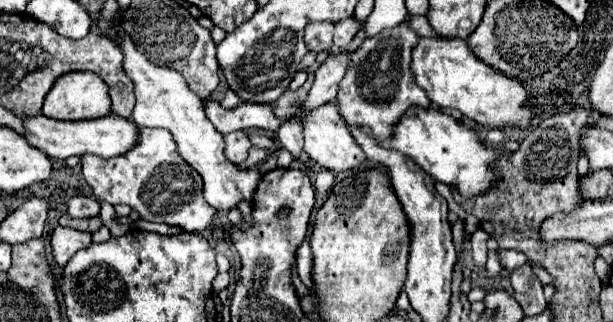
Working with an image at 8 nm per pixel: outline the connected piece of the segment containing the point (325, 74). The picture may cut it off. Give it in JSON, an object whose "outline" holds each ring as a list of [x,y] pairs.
{"outline":[[[350,54],[326,58],[326,62],[314,74],[314,84],[306,100],[302,102],[302,112],[310,112],[322,104],[328,104],[336,96],[338,82],[344,78],[348,68],[348,60],[350,60]]]}

